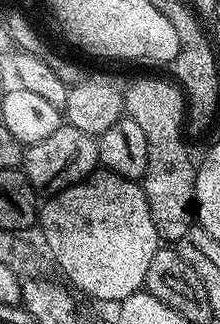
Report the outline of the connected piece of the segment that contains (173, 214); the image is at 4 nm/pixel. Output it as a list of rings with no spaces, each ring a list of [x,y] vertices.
[[[137,79],[129,88],[126,86],[123,111],[128,118],[135,120],[143,133],[147,133],[147,169],[143,186],[151,209],[151,221],[155,221],[157,238],[166,244],[176,245],[179,237],[195,225],[197,173],[195,159],[193,163],[185,148],[185,97],[176,82],[166,79]]]

